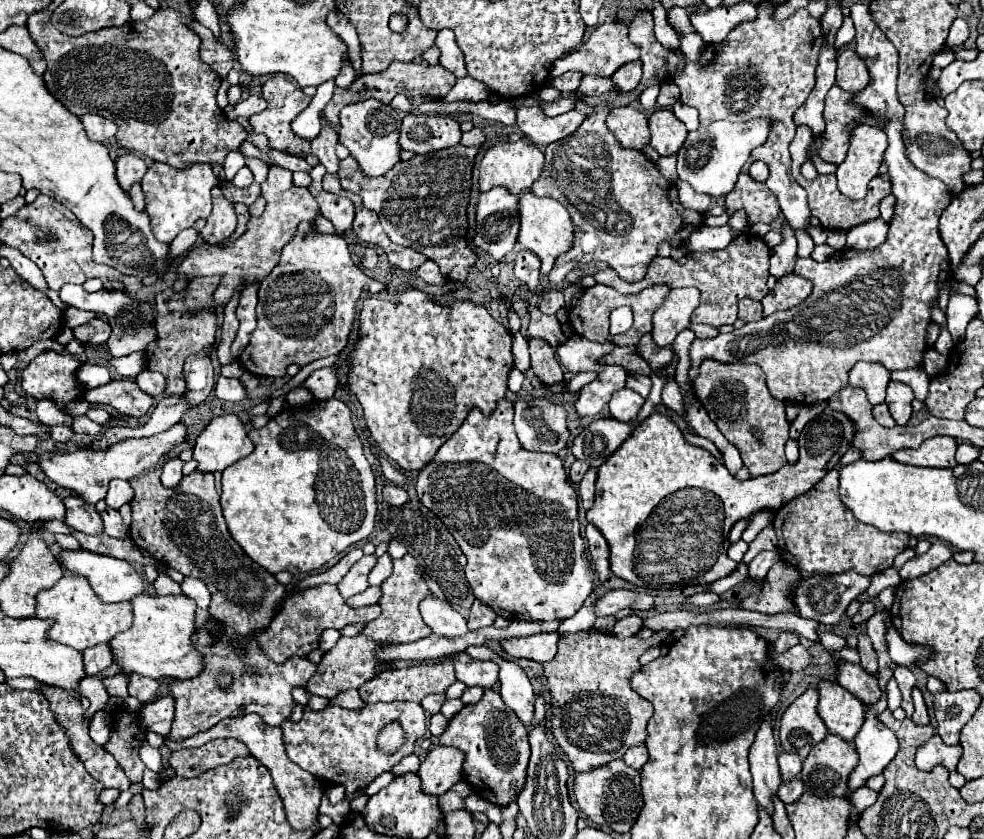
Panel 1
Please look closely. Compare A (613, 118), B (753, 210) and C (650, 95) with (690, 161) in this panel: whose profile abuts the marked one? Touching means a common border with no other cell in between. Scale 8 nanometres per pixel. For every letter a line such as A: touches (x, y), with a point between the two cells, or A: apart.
A: apart
B: touches (734, 184)
C: apart

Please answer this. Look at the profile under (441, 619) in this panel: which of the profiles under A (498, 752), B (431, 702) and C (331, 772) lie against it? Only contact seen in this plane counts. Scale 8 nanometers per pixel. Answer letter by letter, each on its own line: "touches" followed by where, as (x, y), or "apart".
A: apart
B: apart
C: apart

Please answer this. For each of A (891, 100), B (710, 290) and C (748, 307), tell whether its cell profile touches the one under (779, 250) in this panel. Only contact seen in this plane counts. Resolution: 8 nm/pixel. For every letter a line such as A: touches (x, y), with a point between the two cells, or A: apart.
A: touches (793, 264)
B: touches (769, 261)
C: apart

